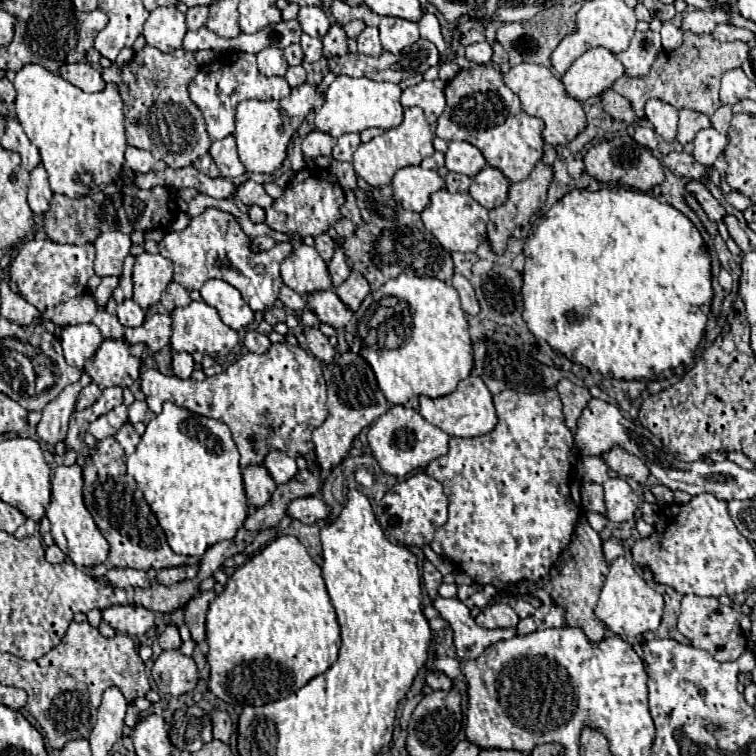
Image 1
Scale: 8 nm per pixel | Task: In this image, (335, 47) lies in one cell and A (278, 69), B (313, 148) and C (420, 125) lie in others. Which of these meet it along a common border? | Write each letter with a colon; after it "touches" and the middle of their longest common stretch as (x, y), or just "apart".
A: apart
B: apart
C: apart

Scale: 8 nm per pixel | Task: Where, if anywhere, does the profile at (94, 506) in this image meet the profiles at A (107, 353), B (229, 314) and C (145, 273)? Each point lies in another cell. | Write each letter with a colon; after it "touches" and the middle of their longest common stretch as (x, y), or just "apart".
A: apart
B: apart
C: apart

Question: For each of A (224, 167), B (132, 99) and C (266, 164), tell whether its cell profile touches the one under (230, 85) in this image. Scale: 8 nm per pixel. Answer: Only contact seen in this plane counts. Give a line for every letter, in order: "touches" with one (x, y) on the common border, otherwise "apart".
A: touches (222, 138)
B: touches (198, 107)
C: touches (258, 99)

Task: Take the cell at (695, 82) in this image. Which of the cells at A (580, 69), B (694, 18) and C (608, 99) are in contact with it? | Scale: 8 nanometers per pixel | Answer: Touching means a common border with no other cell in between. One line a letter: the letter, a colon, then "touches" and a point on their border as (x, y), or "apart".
A: touches (616, 80)
B: touches (697, 33)
C: touches (627, 100)

